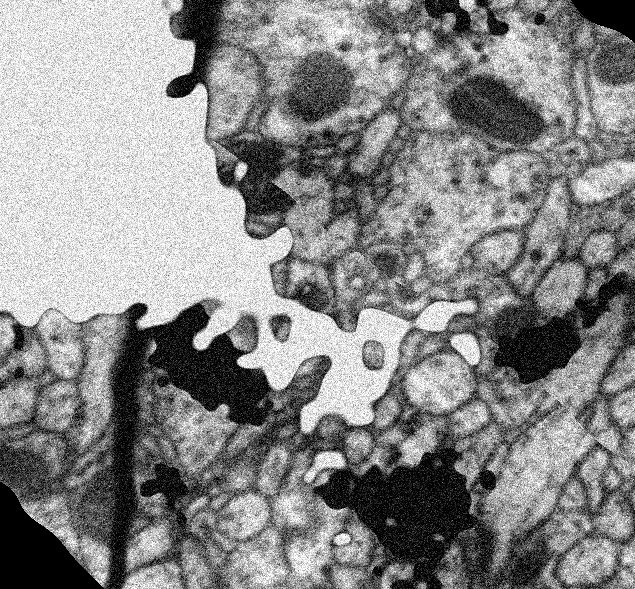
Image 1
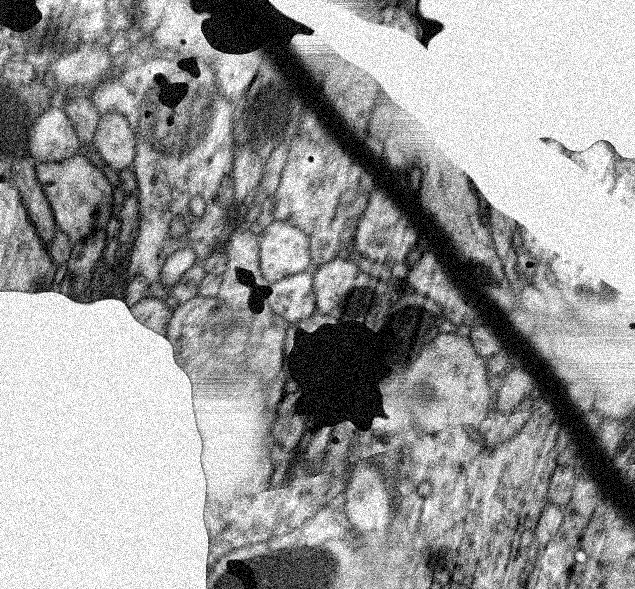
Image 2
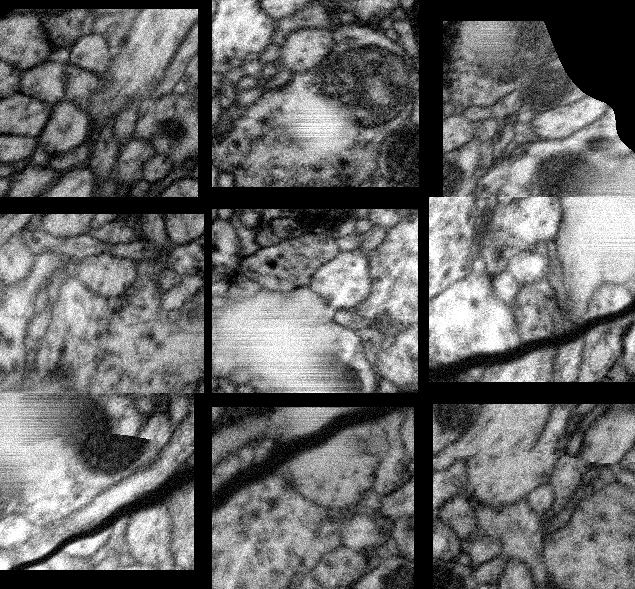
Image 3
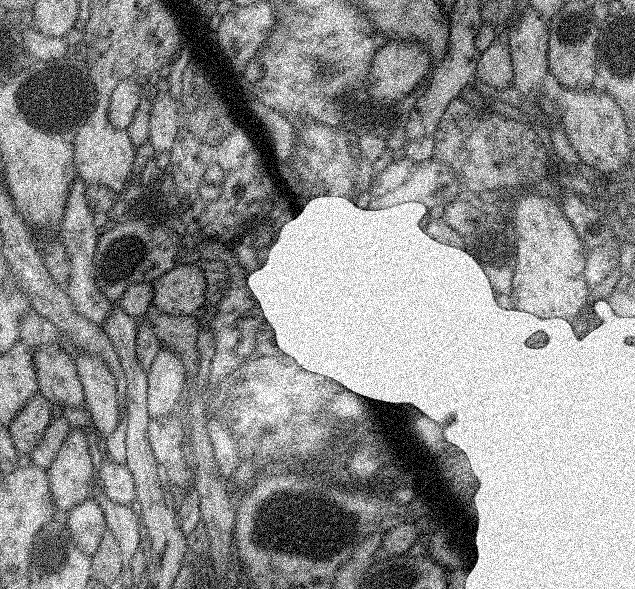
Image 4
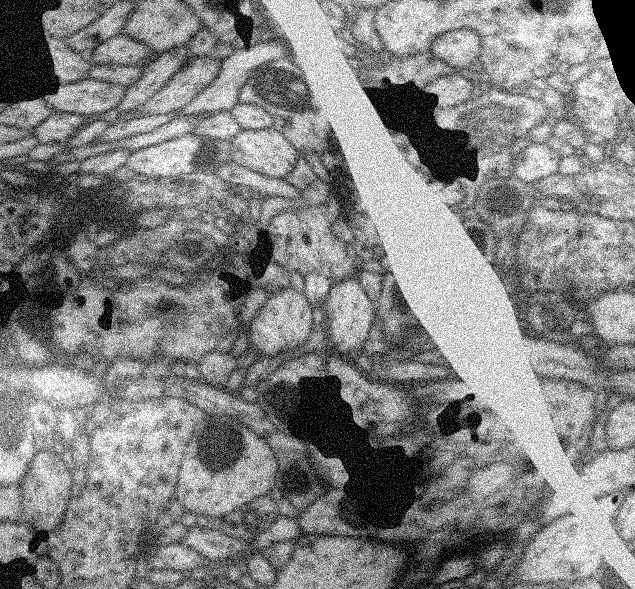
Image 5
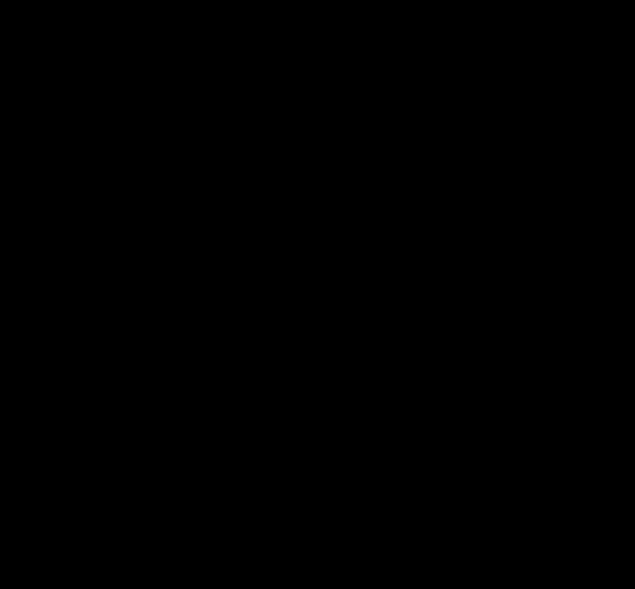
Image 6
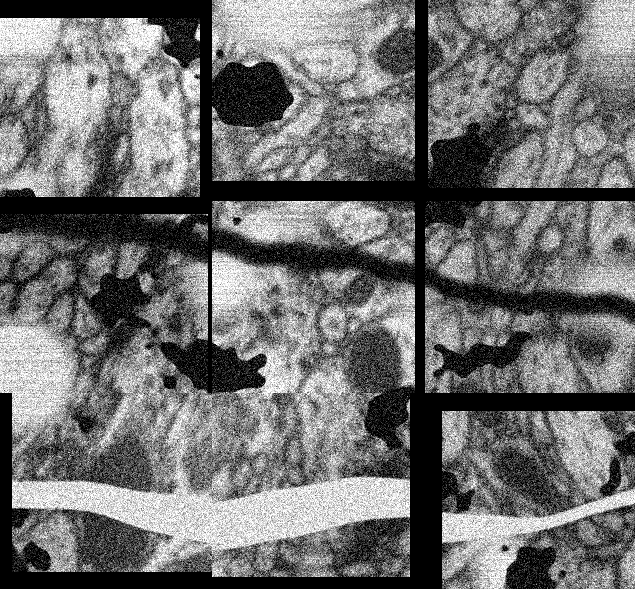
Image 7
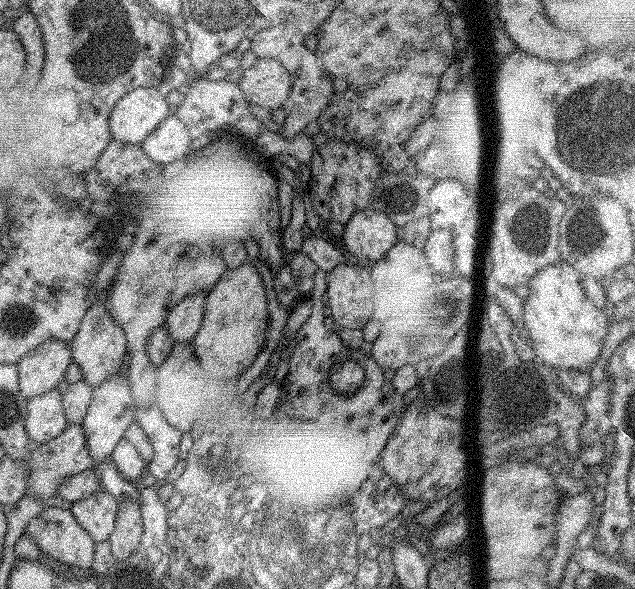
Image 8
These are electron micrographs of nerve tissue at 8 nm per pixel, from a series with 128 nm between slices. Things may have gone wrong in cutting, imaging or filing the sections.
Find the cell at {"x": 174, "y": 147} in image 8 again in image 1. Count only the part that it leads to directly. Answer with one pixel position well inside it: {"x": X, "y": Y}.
{"x": 355, "y": 546}

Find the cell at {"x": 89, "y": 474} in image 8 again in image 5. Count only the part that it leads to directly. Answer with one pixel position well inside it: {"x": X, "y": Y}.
{"x": 54, "y": 130}

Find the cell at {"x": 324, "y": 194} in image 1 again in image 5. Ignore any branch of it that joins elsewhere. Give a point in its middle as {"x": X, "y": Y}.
{"x": 287, "y": 320}

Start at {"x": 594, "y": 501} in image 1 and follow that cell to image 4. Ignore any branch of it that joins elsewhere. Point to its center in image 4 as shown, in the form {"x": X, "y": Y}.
{"x": 56, "y": 375}

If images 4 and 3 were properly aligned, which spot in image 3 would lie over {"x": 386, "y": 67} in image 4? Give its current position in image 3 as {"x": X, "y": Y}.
{"x": 538, "y": 207}

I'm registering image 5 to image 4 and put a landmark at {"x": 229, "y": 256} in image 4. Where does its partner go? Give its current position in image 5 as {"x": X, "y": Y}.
{"x": 312, "y": 192}

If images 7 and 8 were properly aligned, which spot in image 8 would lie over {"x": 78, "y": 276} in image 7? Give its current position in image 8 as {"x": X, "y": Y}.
{"x": 127, "y": 412}

